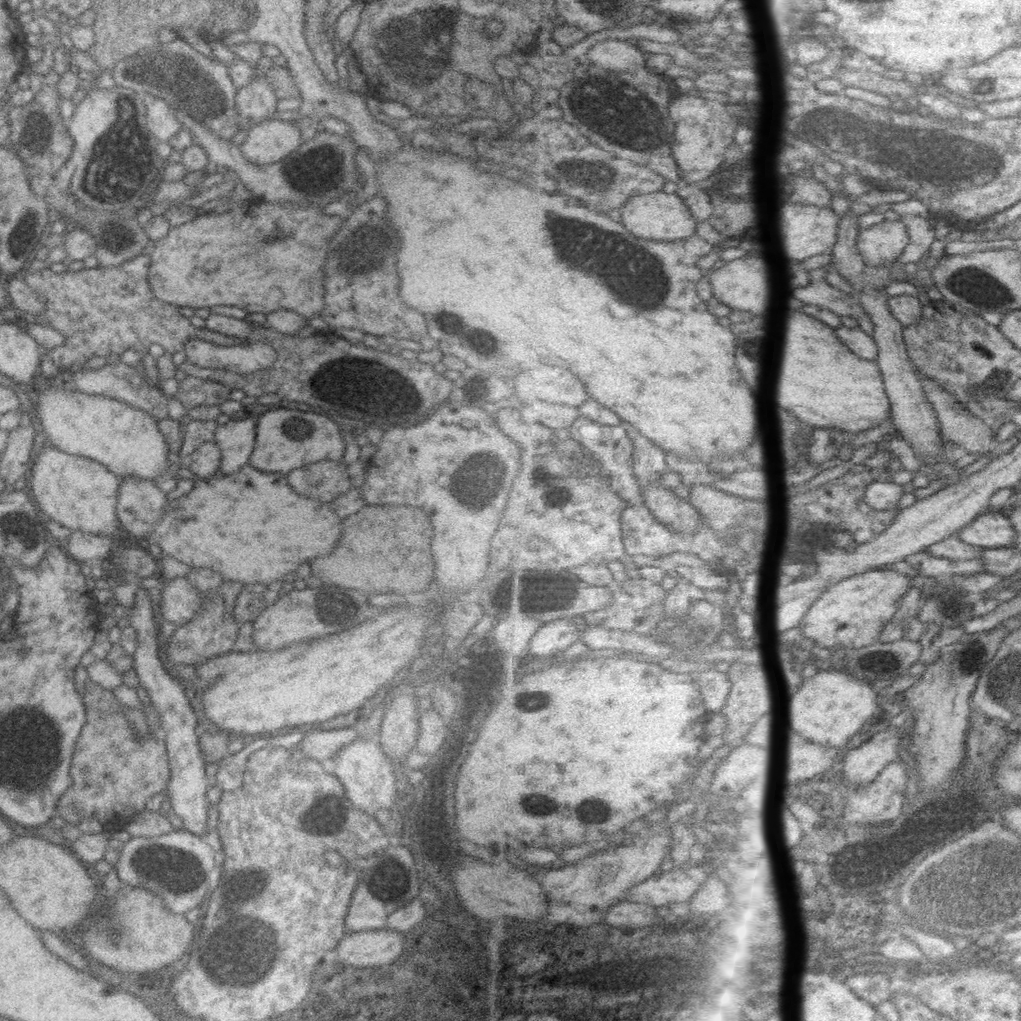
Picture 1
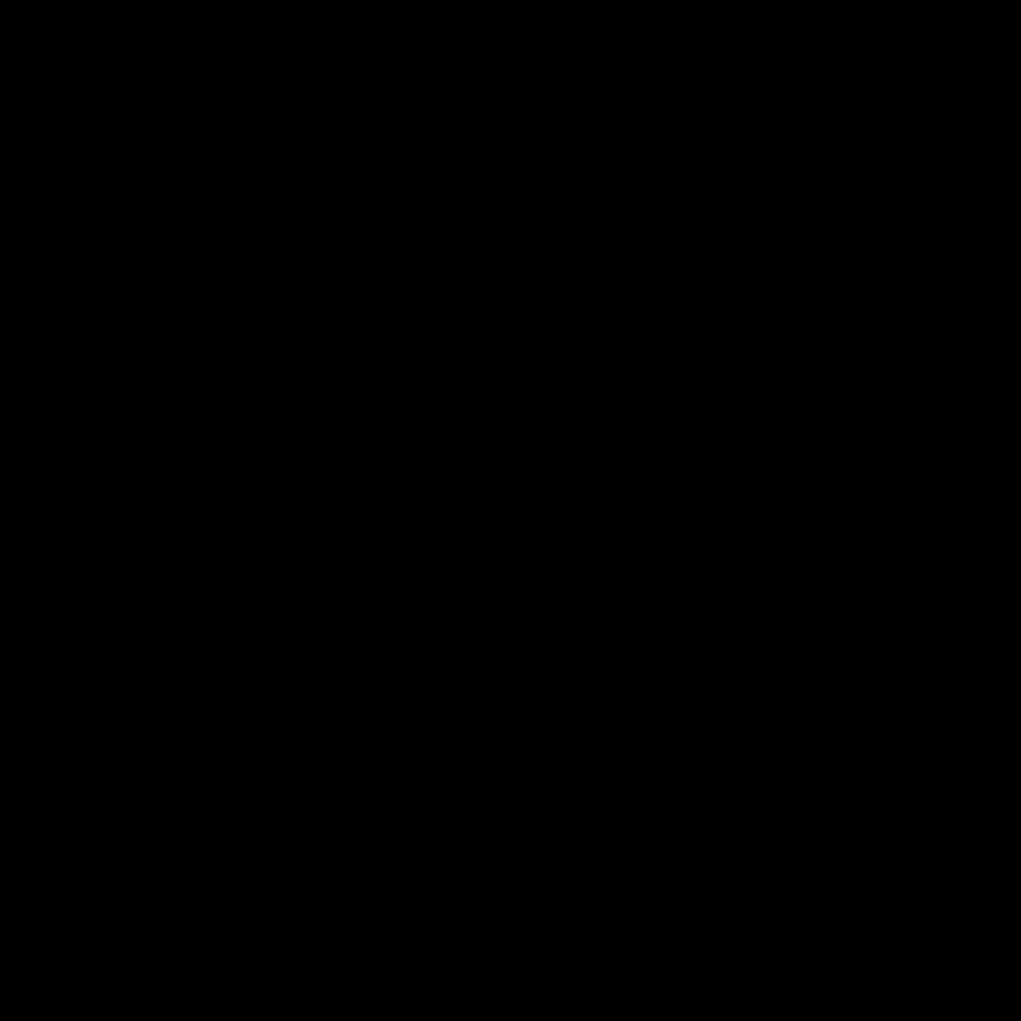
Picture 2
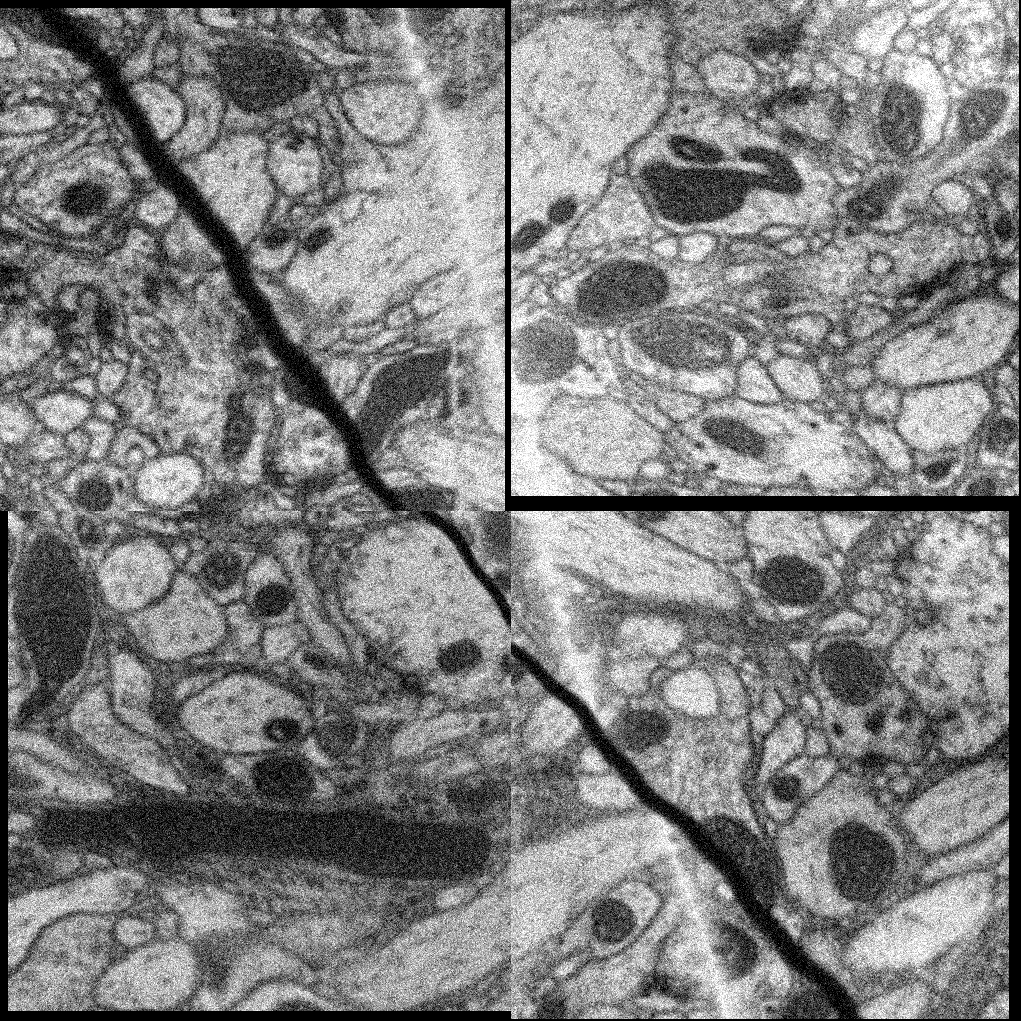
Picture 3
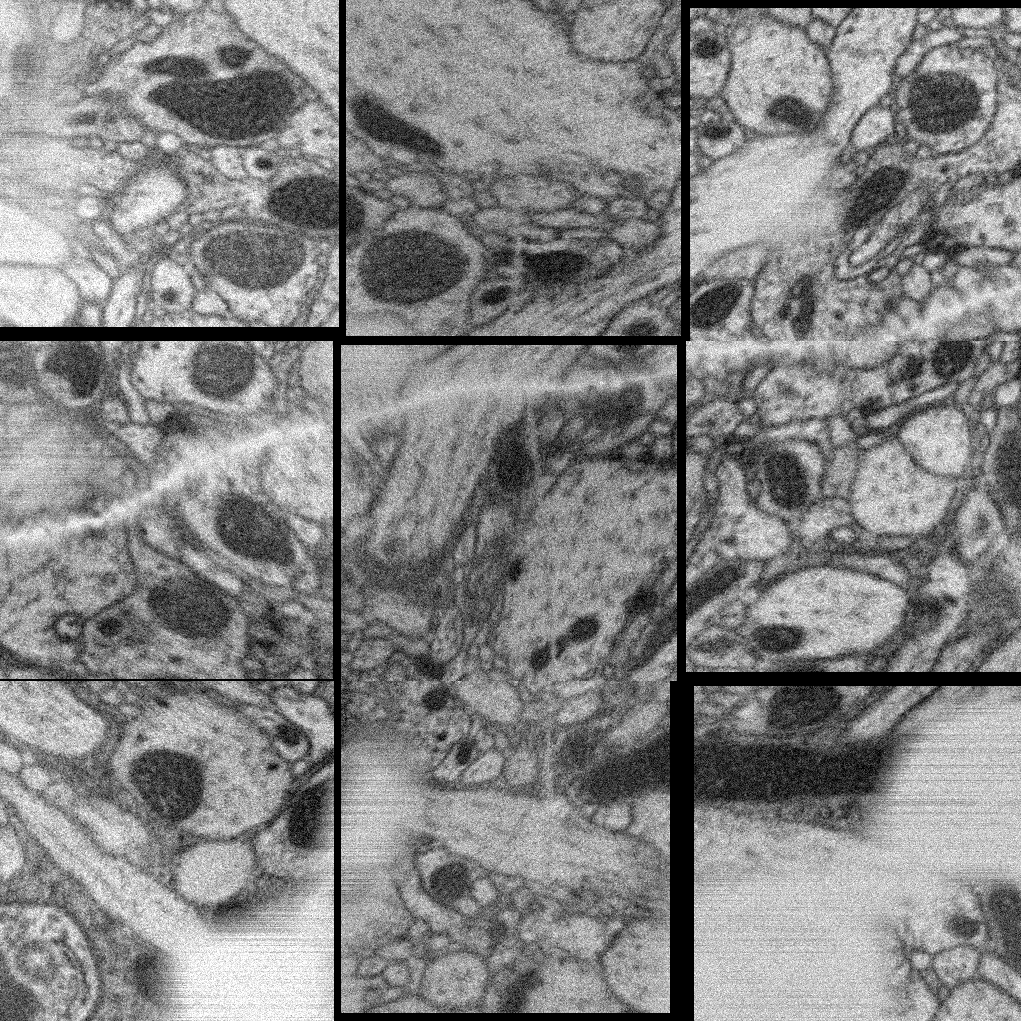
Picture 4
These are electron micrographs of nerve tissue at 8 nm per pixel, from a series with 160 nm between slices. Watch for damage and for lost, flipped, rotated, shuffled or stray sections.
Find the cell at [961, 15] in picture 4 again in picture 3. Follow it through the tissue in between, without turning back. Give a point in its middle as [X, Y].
[28, 117]

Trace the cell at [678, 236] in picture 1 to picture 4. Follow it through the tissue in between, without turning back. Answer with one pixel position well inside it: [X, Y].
[616, 25]

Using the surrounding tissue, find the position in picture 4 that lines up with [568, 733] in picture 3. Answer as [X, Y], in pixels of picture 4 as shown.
[504, 720]

